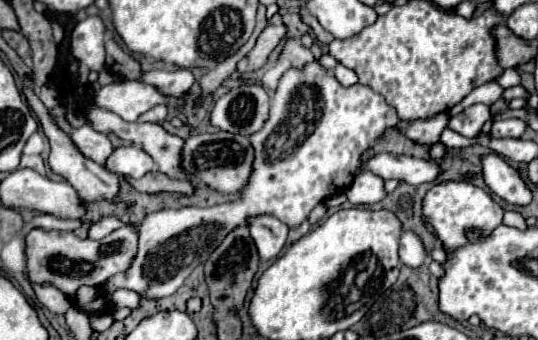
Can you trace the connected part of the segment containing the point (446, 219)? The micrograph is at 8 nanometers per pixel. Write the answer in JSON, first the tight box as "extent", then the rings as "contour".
{"extent":[423,182,503,250],"contour":[[[439,182],[435,184],[423,200],[423,214],[429,218],[437,230],[437,238],[445,250],[453,250],[465,244],[465,230],[479,230],[481,236],[487,236],[503,220],[503,208],[481,188],[469,182]]]}

